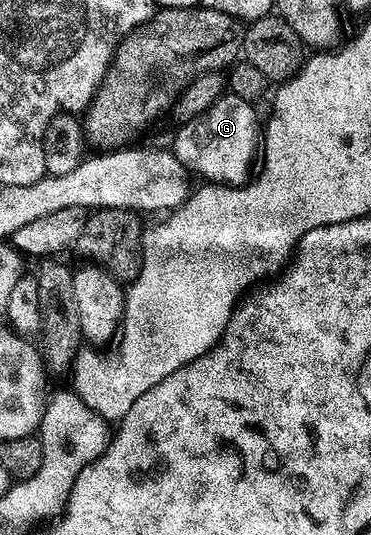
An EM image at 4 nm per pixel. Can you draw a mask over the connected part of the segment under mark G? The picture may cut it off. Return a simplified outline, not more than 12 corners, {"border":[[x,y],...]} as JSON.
{"border":[[225,95],[170,145],[208,183],[246,185],[262,125]]}

